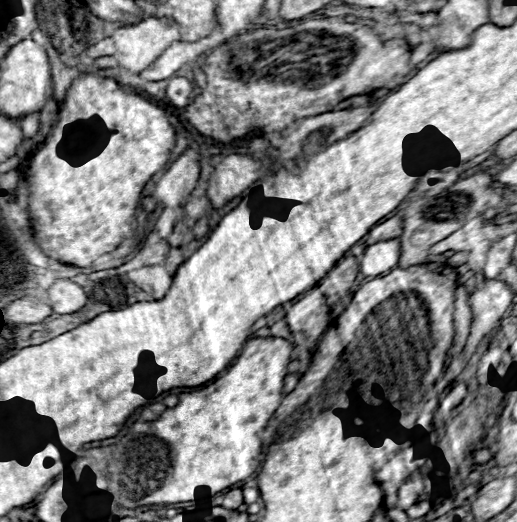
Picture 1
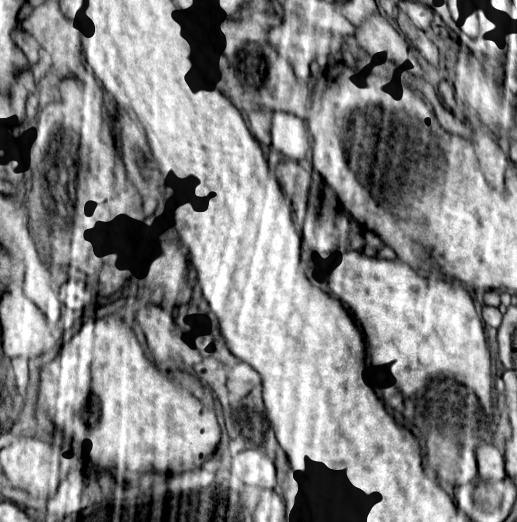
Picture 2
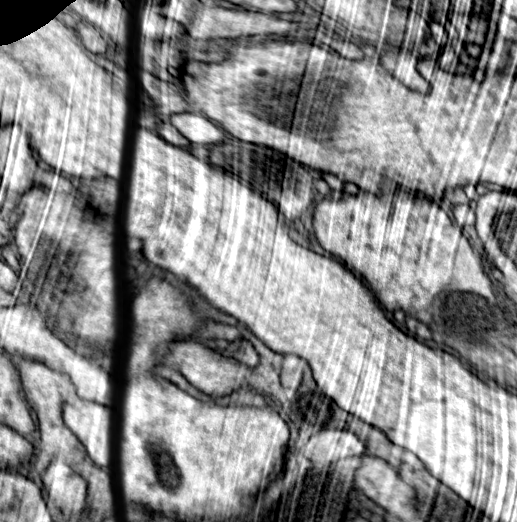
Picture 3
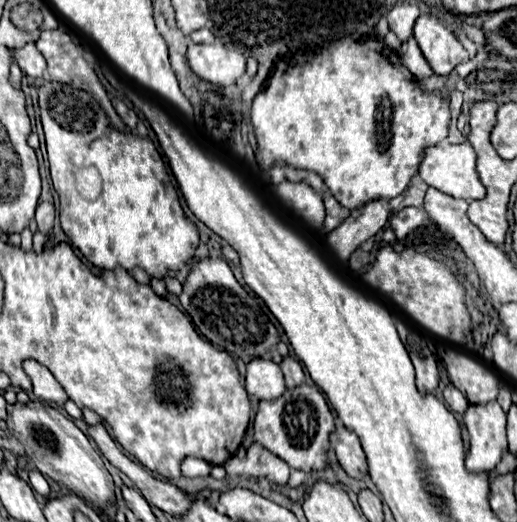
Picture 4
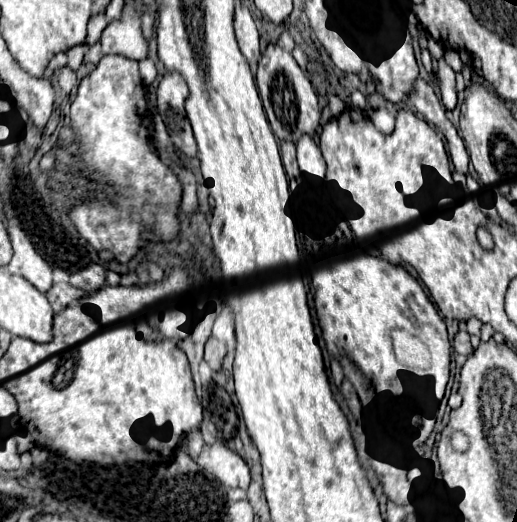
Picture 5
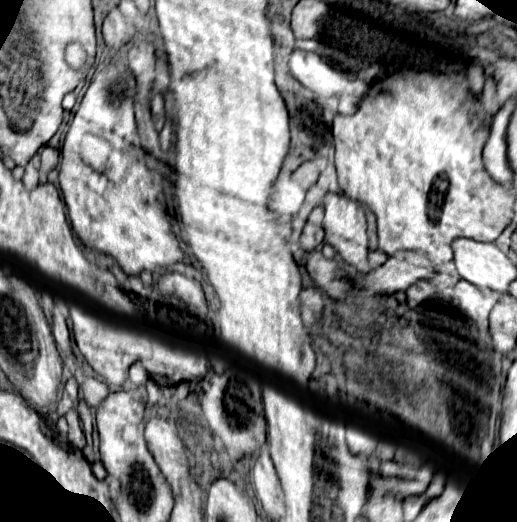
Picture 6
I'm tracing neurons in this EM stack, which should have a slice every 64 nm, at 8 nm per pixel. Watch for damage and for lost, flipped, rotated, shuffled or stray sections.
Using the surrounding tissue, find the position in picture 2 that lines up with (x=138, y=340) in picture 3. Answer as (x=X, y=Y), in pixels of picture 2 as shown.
(x=136, y=296)

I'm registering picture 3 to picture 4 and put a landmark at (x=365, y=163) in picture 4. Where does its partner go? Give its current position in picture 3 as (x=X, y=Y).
(x=164, y=424)

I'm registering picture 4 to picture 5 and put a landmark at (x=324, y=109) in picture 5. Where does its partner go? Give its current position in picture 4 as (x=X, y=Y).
(x=254, y=440)

